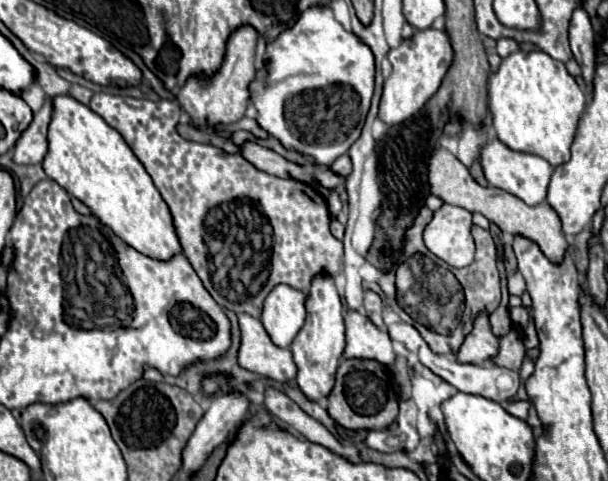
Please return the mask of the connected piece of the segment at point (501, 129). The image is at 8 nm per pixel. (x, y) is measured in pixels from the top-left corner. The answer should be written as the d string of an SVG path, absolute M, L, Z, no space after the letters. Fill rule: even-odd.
M515 51L489 75L487 97L491 125L501 143L513 151L539 155L553 167L567 163L571 143L577 135L577 121L587 101L561 61L555 61L543 51Z

